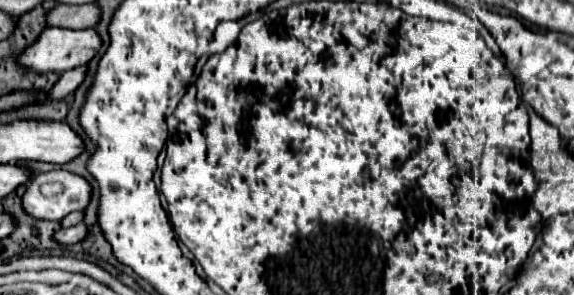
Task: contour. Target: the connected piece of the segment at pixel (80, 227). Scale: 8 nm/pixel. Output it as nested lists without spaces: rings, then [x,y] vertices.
[[[77,224],[77,226],[71,226],[71,228],[61,228],[57,234],[55,234],[55,240],[59,240],[61,244],[77,244],[81,242],[85,236],[89,234],[89,228],[87,224]]]

